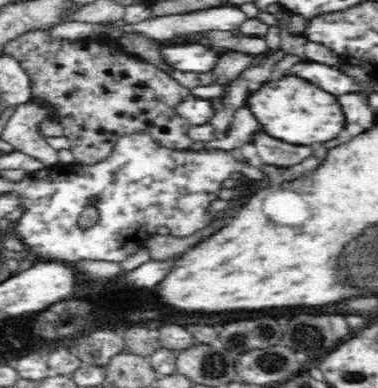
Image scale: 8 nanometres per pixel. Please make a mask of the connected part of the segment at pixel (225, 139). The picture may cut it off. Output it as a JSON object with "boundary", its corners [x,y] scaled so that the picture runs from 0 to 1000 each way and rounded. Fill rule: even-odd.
{"boundary":[[[635,278],[619,294],[616,325],[606,327],[579,356],[545,366],[542,381],[569,381],[579,387],[638,387],[643,371],[669,371],[675,351],[696,340],[690,320],[669,309],[664,289],[653,278]]]}

